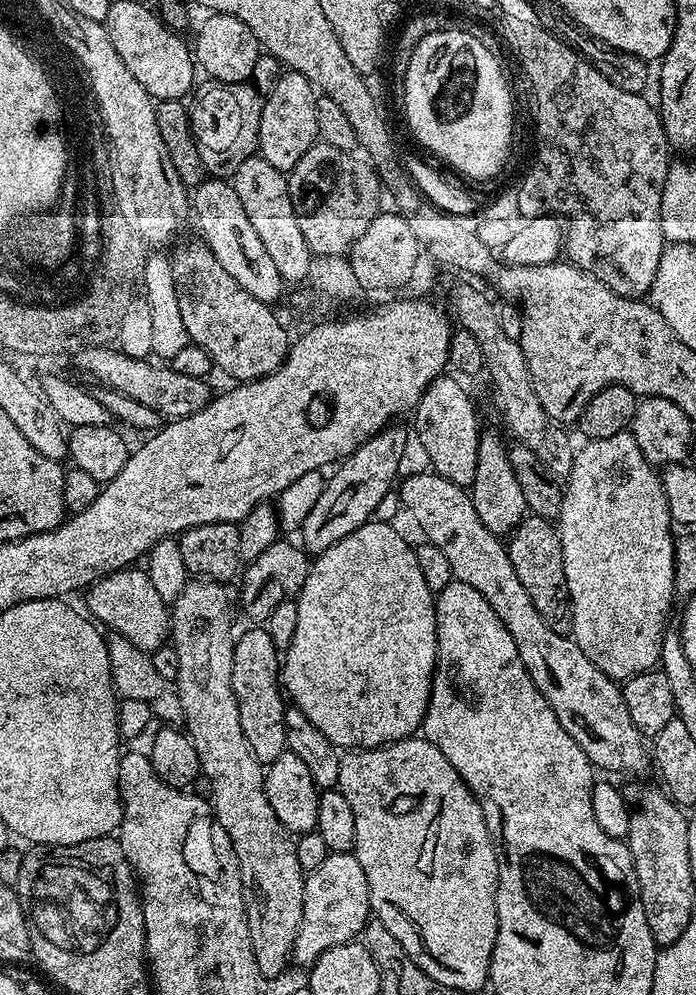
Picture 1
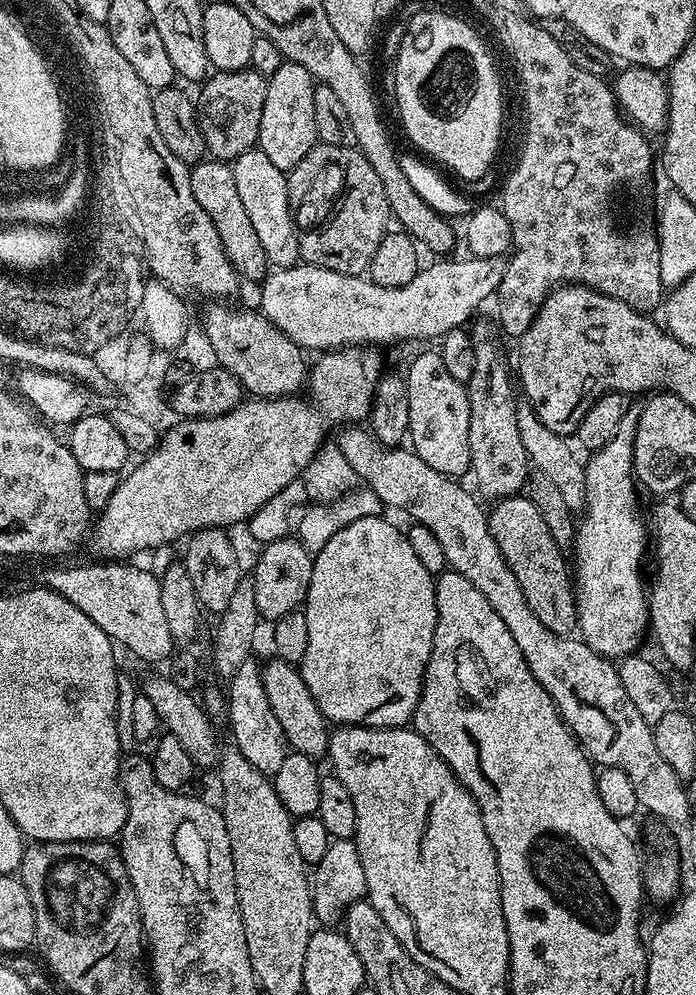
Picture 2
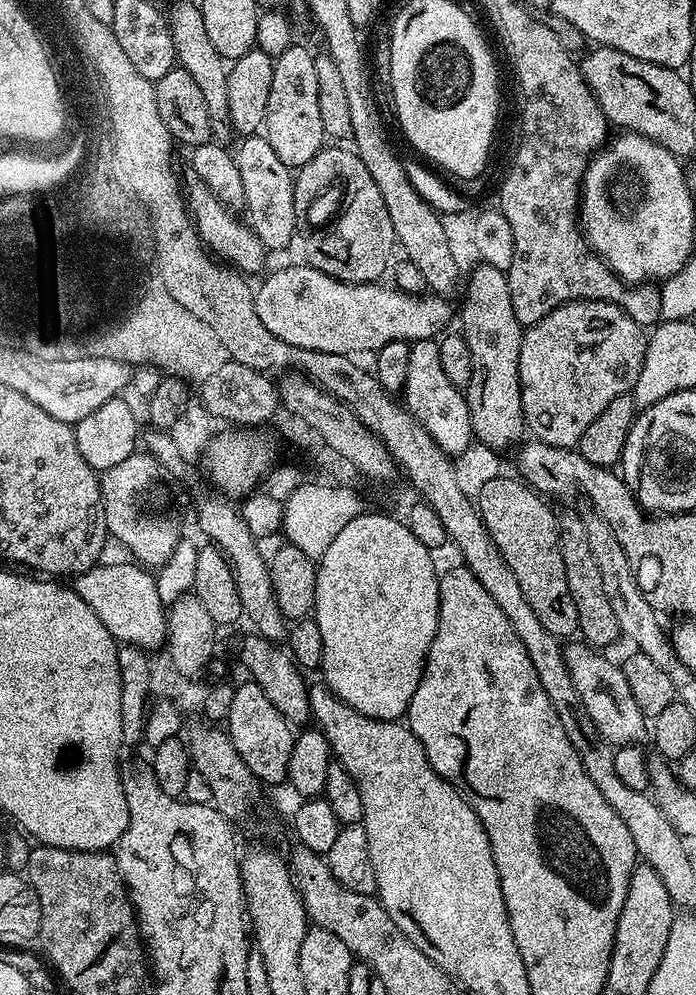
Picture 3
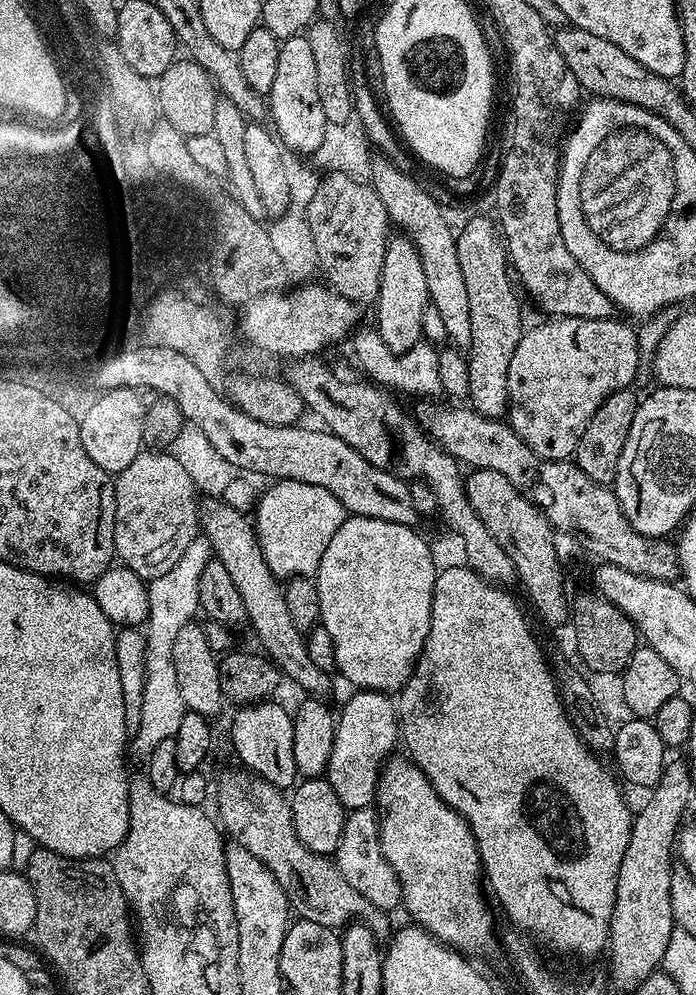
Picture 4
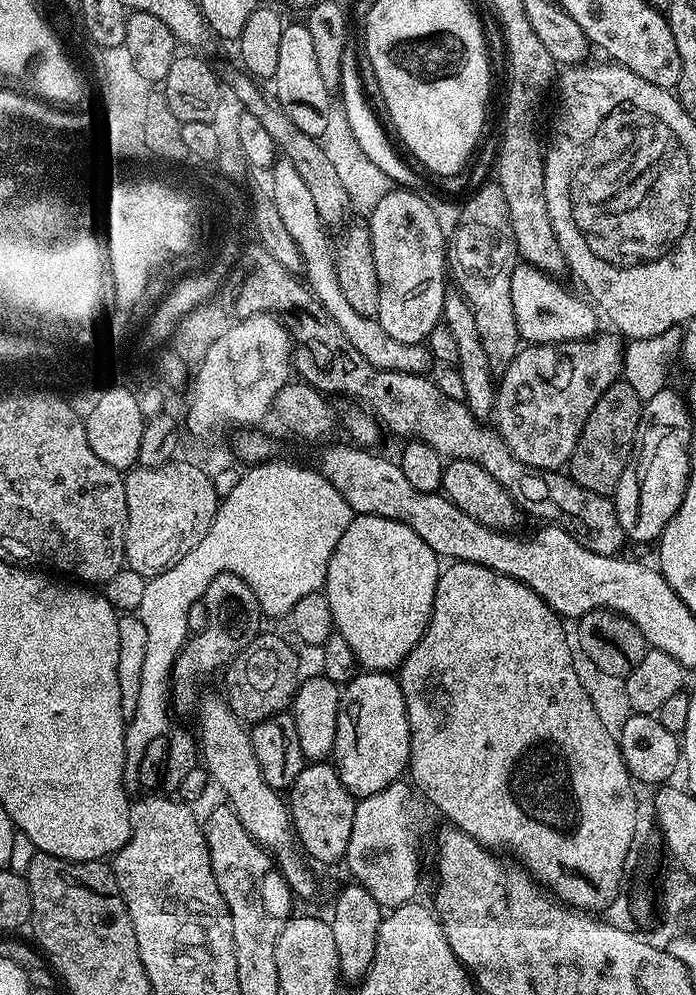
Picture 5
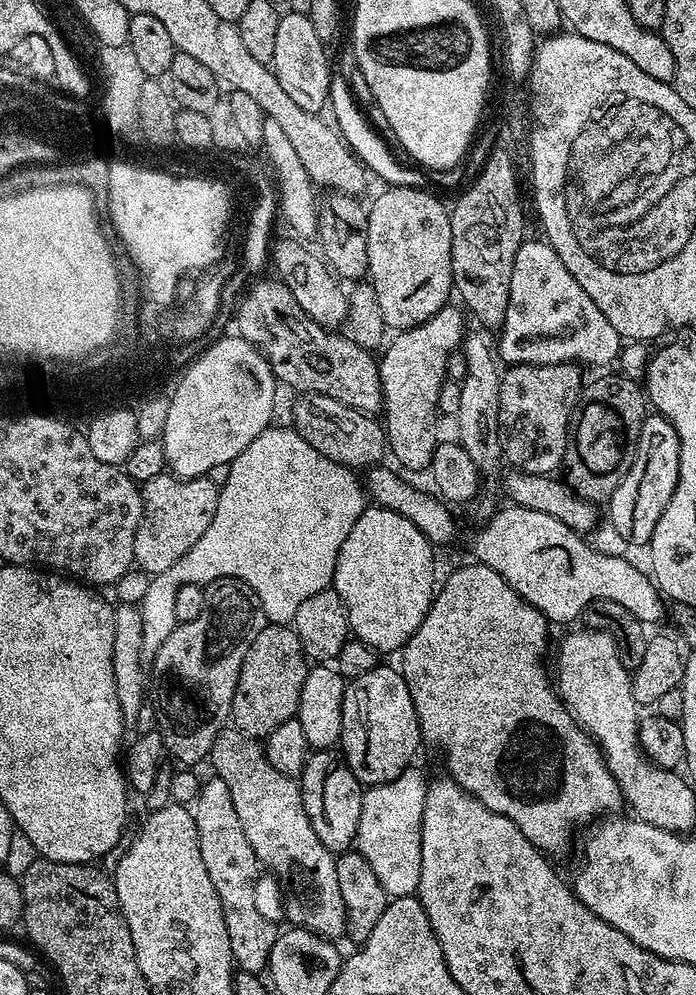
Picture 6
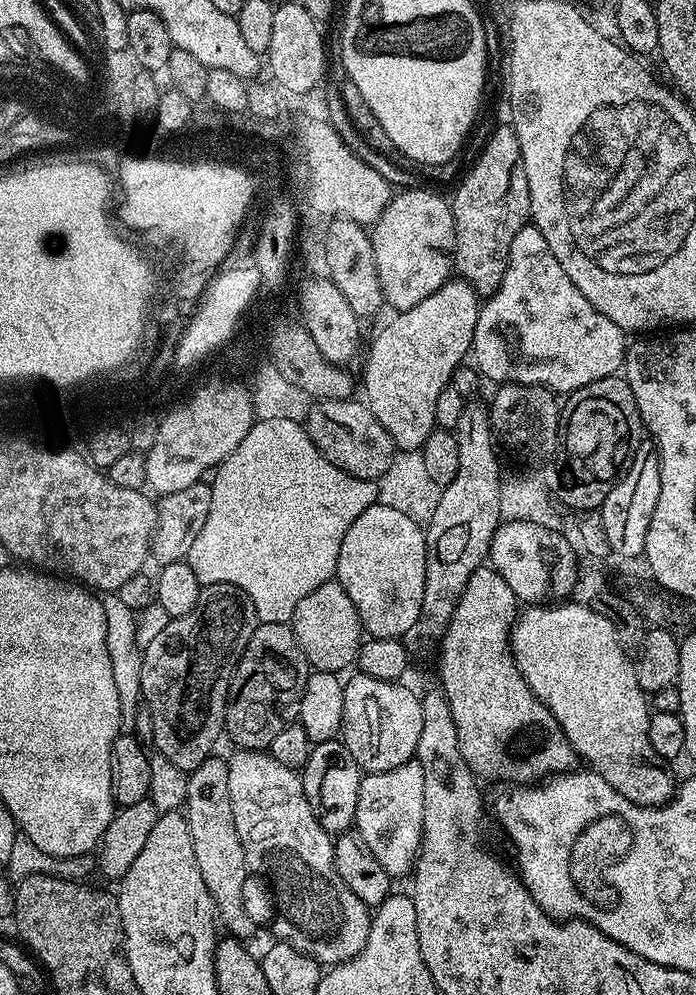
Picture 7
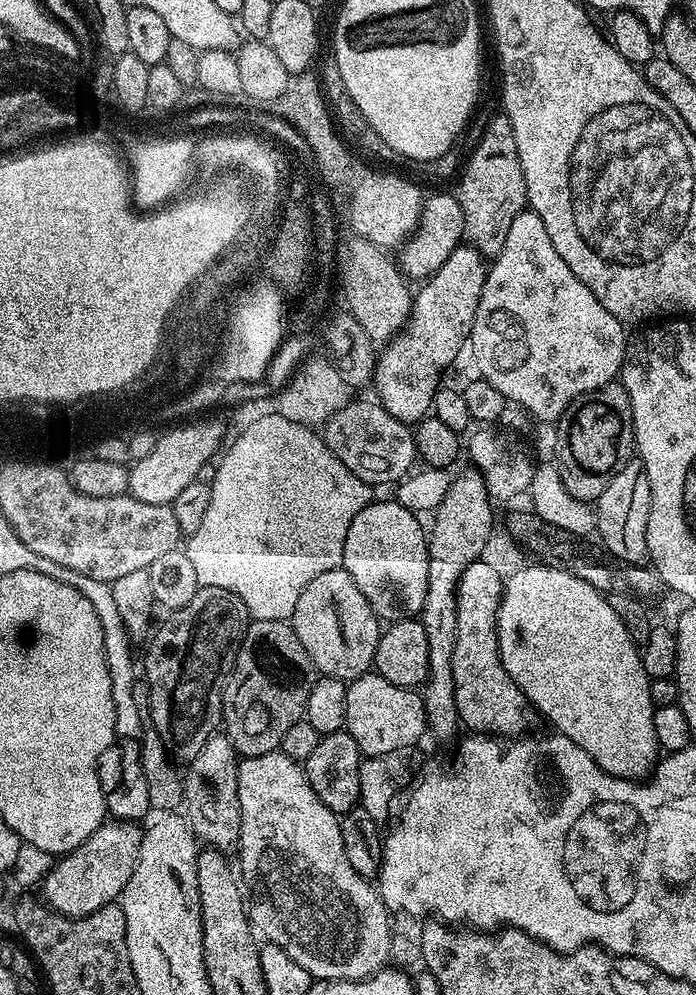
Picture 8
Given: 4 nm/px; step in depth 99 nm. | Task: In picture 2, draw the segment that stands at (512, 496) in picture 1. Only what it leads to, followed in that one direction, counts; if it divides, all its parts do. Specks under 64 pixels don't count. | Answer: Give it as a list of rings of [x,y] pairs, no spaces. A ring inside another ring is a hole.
[[[491,319],[479,320],[470,328],[474,342],[474,374],[470,374],[466,385],[470,402],[470,472],[473,477],[476,475],[479,495],[489,496],[489,501],[495,502],[525,491],[530,461],[518,434],[518,392],[514,387],[513,369],[512,372],[508,369],[508,360],[496,341],[497,325]]]

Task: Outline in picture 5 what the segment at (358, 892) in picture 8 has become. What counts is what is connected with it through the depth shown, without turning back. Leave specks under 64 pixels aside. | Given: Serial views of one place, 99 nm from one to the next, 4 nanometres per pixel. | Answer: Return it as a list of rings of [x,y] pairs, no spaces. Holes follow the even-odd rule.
[[[220,694],[201,695],[198,705],[199,716],[198,756],[203,767],[208,770],[211,783],[215,787],[217,784],[224,791],[223,799],[232,805],[234,814],[238,814],[238,822],[246,826],[246,830],[255,838],[256,843],[274,854],[278,872],[280,868],[285,882],[292,887],[293,894],[296,896],[314,895],[316,880],[312,877],[311,870],[307,868],[309,865],[294,847],[292,815],[288,813],[285,797],[277,789],[271,788],[266,778],[262,778],[262,770],[258,766],[258,758],[254,758],[252,737],[245,721],[239,720],[232,713],[227,699]]]

